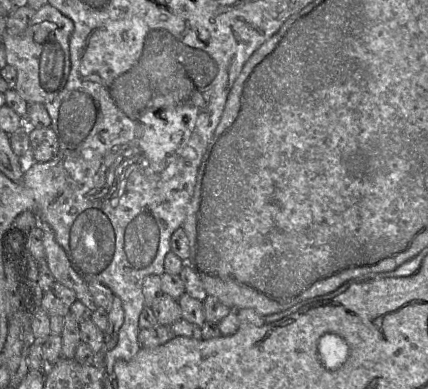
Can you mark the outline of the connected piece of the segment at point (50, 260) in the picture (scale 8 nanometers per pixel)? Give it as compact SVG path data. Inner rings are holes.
M38 220L38 226L42 229L42 241L49 270L57 283L73 290L77 300L87 308L94 311L98 307L90 294L87 283L72 267L64 249L56 242L51 227L44 221Z

